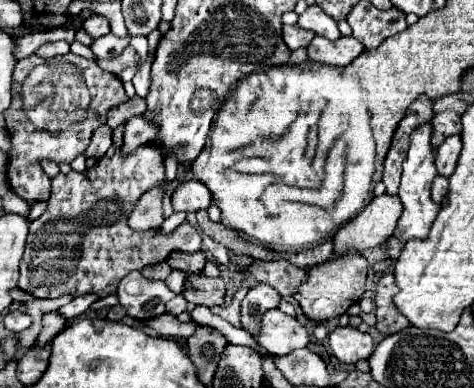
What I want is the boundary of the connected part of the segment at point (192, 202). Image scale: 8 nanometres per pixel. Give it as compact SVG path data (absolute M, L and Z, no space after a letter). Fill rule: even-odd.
M190 180L180 184L172 196L174 210L184 210L184 212L198 212L202 208L208 208L210 202L212 202L212 192L200 180Z

